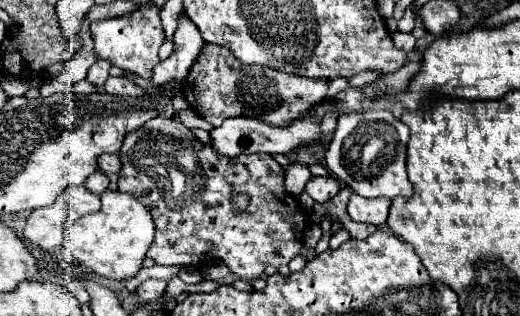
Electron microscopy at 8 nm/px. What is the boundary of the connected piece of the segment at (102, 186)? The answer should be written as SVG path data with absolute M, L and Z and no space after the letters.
M93 173L93 175L89 175L89 177L85 179L85 187L87 187L91 193L95 193L95 195L103 193L103 191L107 189L107 185L109 185L109 179L107 179L107 175L103 175L103 173Z

